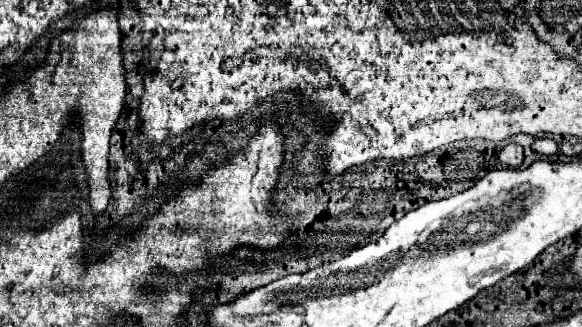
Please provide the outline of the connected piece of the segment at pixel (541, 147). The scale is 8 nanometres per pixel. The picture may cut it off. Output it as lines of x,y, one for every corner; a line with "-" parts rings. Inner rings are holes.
540,137
540,139
534,139
532,151
540,153
540,155
554,155
558,151
558,147
556,147
556,141
552,141
548,137

